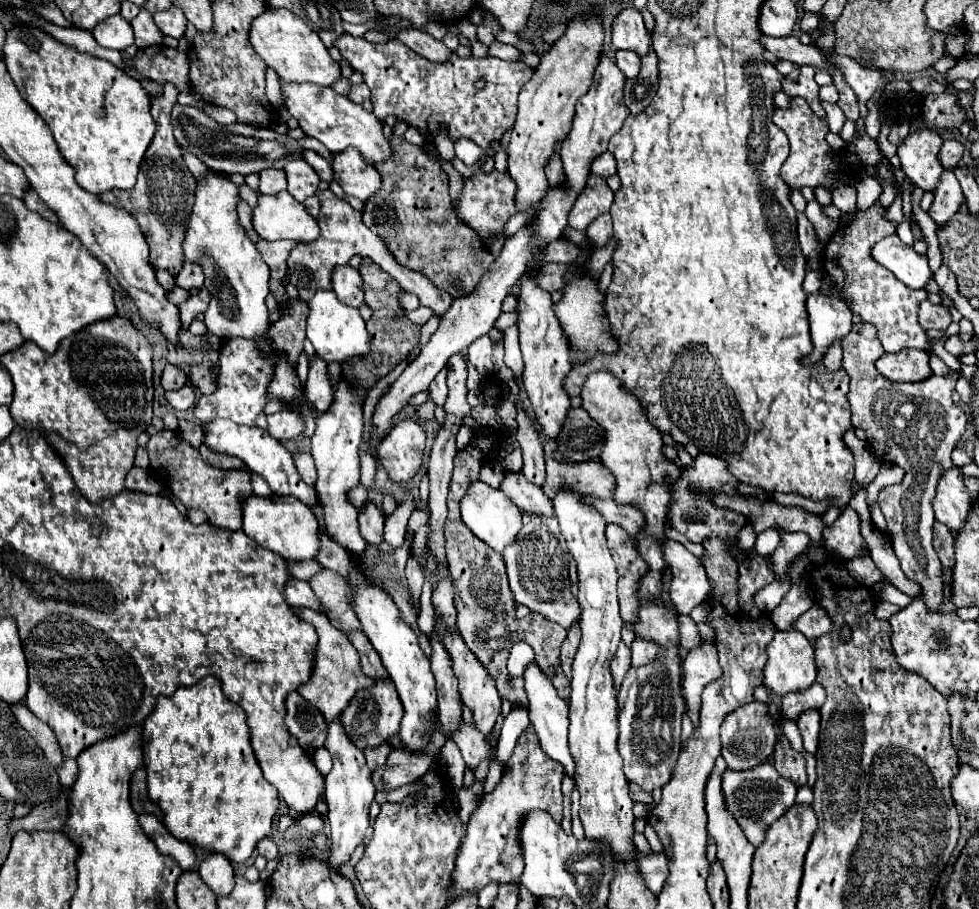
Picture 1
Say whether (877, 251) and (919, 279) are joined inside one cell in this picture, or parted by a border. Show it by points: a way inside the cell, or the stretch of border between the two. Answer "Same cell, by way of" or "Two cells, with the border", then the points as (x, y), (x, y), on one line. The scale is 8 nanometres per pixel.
Same cell, by way of (905, 276)

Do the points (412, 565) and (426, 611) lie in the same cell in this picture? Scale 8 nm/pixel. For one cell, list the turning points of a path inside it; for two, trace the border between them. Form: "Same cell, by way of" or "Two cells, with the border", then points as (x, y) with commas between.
Two cells, with the border (417, 601), (421, 597), (421, 591), (424, 585), (424, 578), (426, 573)

